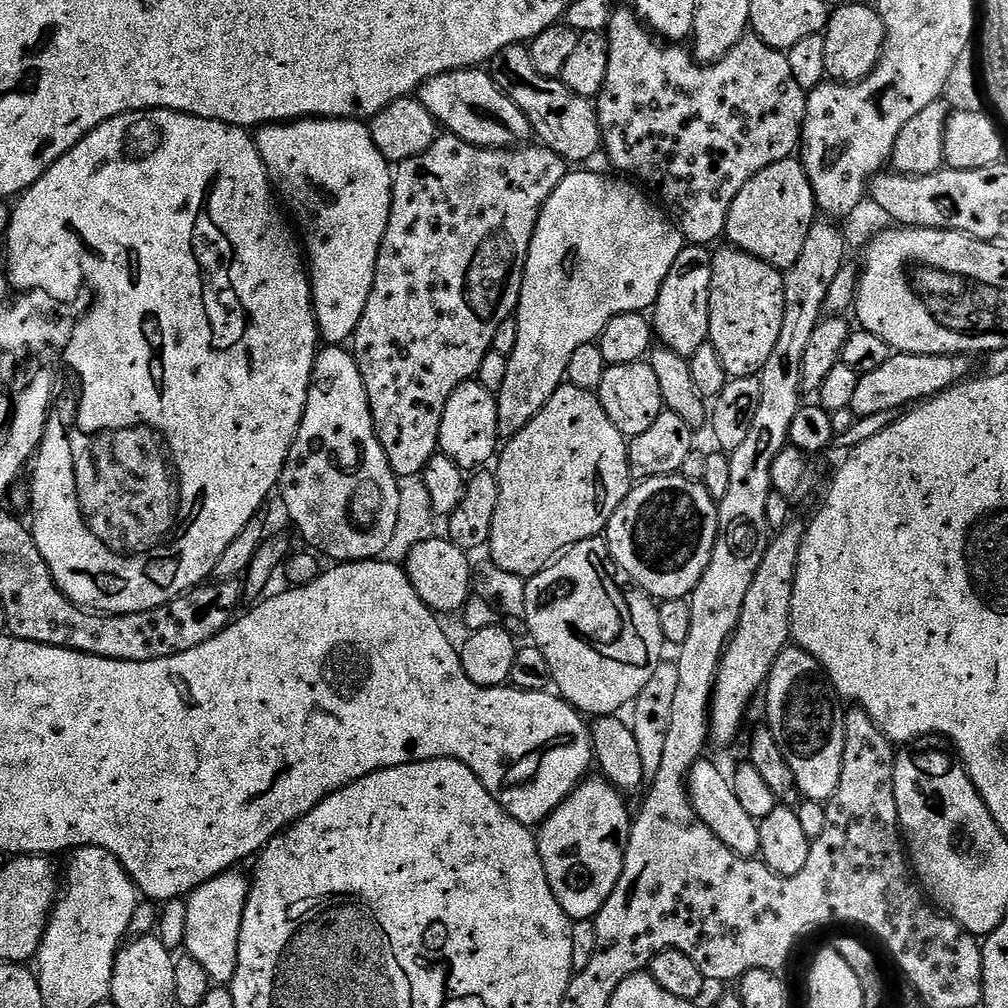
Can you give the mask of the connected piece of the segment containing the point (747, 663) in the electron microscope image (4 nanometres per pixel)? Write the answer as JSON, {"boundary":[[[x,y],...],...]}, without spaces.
{"boundary":[[[792,518],[769,539],[766,554],[762,554],[762,563],[758,565],[758,574],[754,574],[754,582],[750,582],[750,590],[746,590],[738,626],[724,650],[724,657],[720,660],[720,669],[716,675],[716,685],[712,691],[710,740],[713,745],[735,742],[756,691],[758,696],[767,685],[768,675],[778,654],[783,648],[789,647],[792,595],[805,527],[803,519],[800,521]]]}

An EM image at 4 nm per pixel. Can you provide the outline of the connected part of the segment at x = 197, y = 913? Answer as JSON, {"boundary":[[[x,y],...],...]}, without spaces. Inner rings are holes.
{"boundary":[[[229,870],[198,886],[186,898],[186,932],[183,951],[211,978],[213,985],[231,985],[238,966],[238,938],[248,901],[250,880],[240,870]]]}

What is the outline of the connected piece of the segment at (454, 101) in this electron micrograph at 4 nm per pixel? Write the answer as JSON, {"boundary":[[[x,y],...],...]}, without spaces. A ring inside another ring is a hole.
{"boundary":[[[479,67],[459,68],[456,72],[432,76],[418,89],[418,98],[441,129],[462,138],[467,144],[479,148],[514,148],[527,145],[533,139],[526,114],[522,114],[487,71]]]}

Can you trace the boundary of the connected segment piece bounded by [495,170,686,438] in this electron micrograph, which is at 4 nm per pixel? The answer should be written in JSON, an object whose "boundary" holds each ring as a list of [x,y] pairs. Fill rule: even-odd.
{"boundary":[[[586,170],[569,171],[562,182],[555,187],[554,193],[547,199],[547,202],[543,204],[526,258],[520,301],[514,313],[518,326],[518,342],[514,342],[514,350],[507,356],[506,378],[502,382],[500,391],[495,393],[498,406],[498,430],[501,437],[510,438],[518,434],[518,430],[525,428],[536,417],[538,410],[542,410],[542,406],[546,406],[549,398],[558,391],[561,384],[565,383],[570,366],[570,354],[574,354],[578,346],[586,346],[599,341],[602,330],[606,330],[606,322],[610,322],[610,318],[618,318],[618,314],[627,312],[647,313],[655,305],[658,294],[662,290],[662,282],[666,282],[666,274],[670,274],[670,266],[674,266],[674,258],[678,258],[678,254],[686,247],[684,235],[681,234],[679,228],[675,223],[670,222],[669,217],[635,183],[624,178],[613,177]]]}

